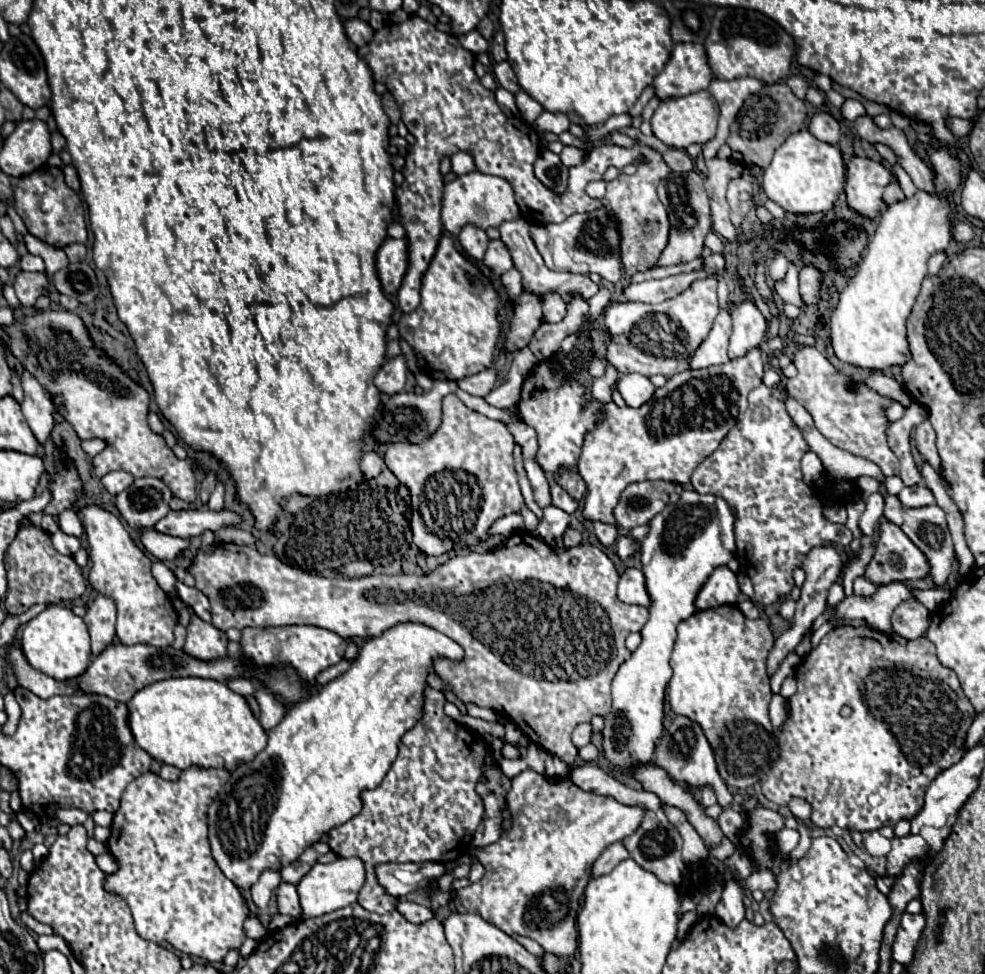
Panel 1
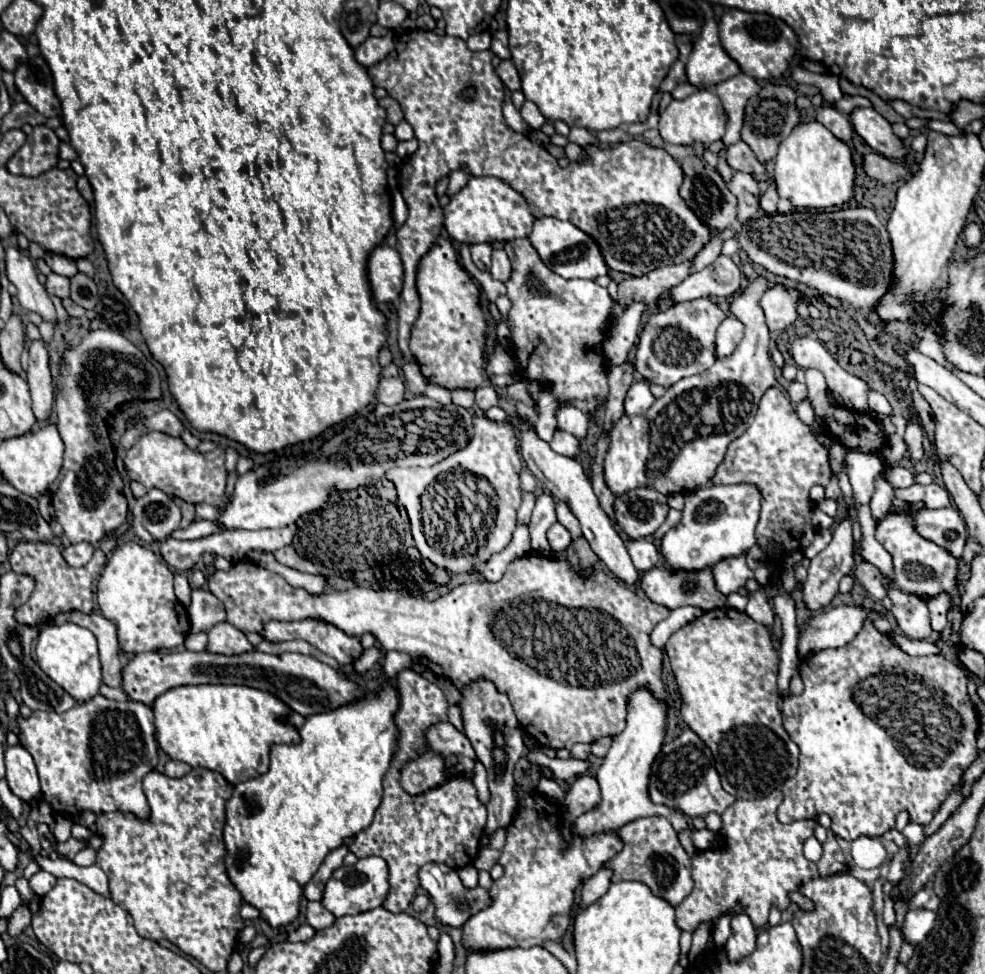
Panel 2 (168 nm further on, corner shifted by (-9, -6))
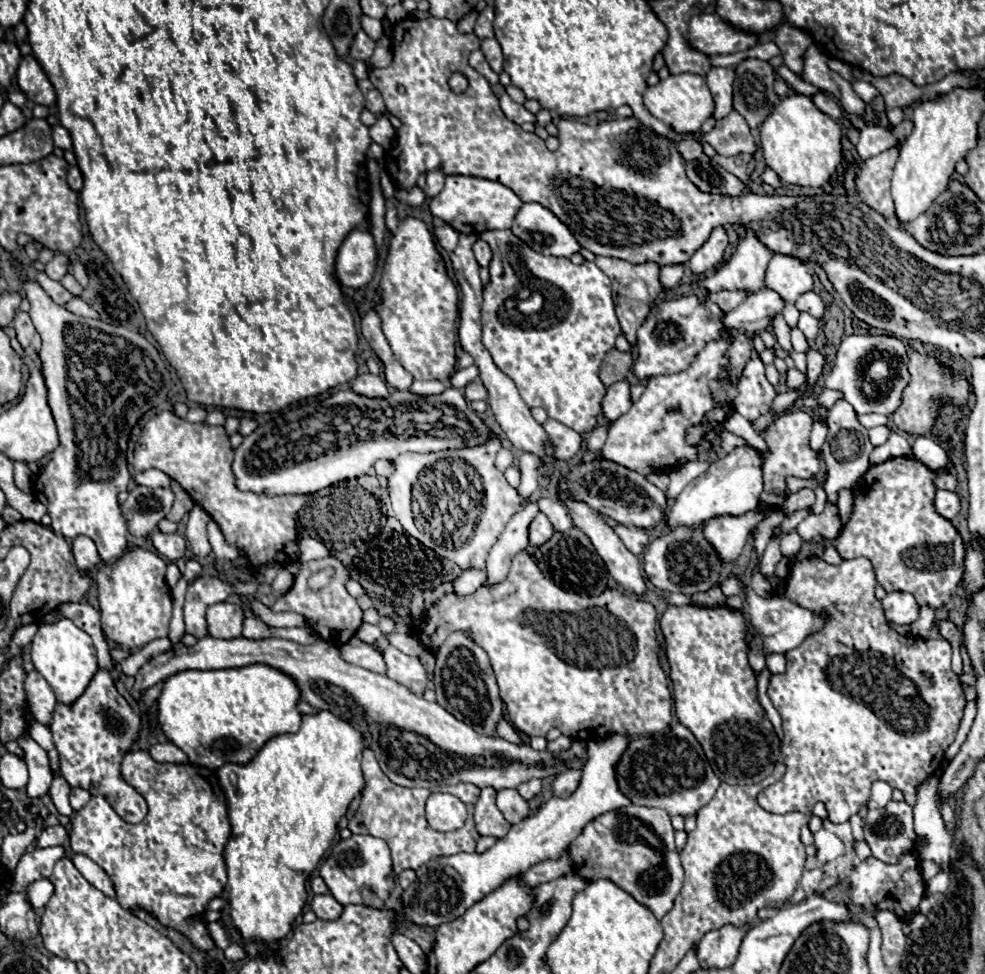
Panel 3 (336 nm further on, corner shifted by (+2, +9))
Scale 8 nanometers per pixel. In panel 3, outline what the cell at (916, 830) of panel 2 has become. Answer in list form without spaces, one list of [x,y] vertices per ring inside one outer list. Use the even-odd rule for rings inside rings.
[[[890,801],[884,809],[868,809],[868,827],[872,855],[888,865],[914,847],[914,825],[912,807],[906,801]]]

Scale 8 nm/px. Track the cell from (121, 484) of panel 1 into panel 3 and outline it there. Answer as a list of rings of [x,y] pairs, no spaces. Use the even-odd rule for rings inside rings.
[[[149,469],[138,473],[134,480],[139,485],[150,485],[150,487],[168,487],[170,477],[158,469]]]

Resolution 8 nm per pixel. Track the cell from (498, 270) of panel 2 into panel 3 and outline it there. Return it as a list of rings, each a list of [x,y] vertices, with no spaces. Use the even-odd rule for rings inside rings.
[[[478,239],[474,243],[474,255],[476,255],[476,261],[482,265],[482,267],[488,267],[490,265],[490,259],[492,259],[492,249],[486,241]]]

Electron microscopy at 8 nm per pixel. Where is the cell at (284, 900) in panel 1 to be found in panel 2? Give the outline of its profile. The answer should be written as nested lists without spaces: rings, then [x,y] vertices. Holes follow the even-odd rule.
[[[309,902],[307,904],[307,924],[311,924],[315,930],[325,930],[335,922],[335,916],[323,908],[321,902]]]

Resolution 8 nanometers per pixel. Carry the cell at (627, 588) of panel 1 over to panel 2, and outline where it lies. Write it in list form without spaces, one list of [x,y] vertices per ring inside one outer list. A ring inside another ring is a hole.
[[[651,568],[643,578],[641,578],[641,588],[649,596],[649,600],[667,606],[669,610],[681,608],[681,606],[697,606],[707,610],[713,608],[723,608],[725,606],[725,596],[715,588],[713,572],[711,568],[699,570],[699,572],[675,572],[669,568]]]

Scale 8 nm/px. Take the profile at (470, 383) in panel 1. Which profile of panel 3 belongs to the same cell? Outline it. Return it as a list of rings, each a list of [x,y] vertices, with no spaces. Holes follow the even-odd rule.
[[[476,379],[476,381],[472,381],[472,383],[468,383],[464,387],[464,397],[466,397],[466,401],[476,401],[476,399],[484,399],[486,401],[488,399],[488,391],[482,385],[482,381]]]

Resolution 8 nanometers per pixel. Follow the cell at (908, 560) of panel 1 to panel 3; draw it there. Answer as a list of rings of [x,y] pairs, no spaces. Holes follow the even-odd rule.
[[[908,457],[888,459],[880,465],[870,467],[868,473],[862,477],[860,485],[852,489],[854,493],[852,517],[850,523],[842,527],[836,539],[836,549],[842,559],[866,557],[874,567],[876,581],[888,593],[906,591],[912,593],[920,605],[926,603],[932,609],[938,609],[948,603],[952,591],[960,583],[960,577],[964,573],[964,545],[960,533],[952,527],[952,523],[944,521],[944,517],[940,517],[932,509],[932,497],[936,493],[936,487],[932,485],[934,475],[936,473],[930,471],[926,465]]]

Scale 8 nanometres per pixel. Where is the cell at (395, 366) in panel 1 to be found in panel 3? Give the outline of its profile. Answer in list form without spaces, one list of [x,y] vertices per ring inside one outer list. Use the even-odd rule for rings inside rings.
[[[372,373],[358,375],[352,381],[352,389],[360,395],[366,395],[366,397],[388,397],[390,395],[386,381],[380,375],[372,375]]]

